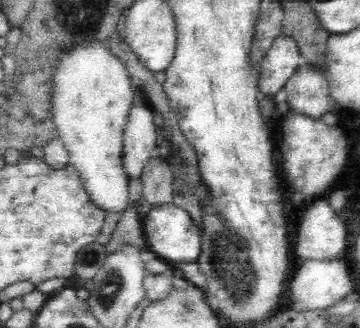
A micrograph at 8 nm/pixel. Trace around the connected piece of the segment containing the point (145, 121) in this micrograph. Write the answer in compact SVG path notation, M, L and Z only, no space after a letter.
M146 102L132 106L129 112L128 122L124 127L122 162L129 179L139 179L145 162L159 155L154 113Z

